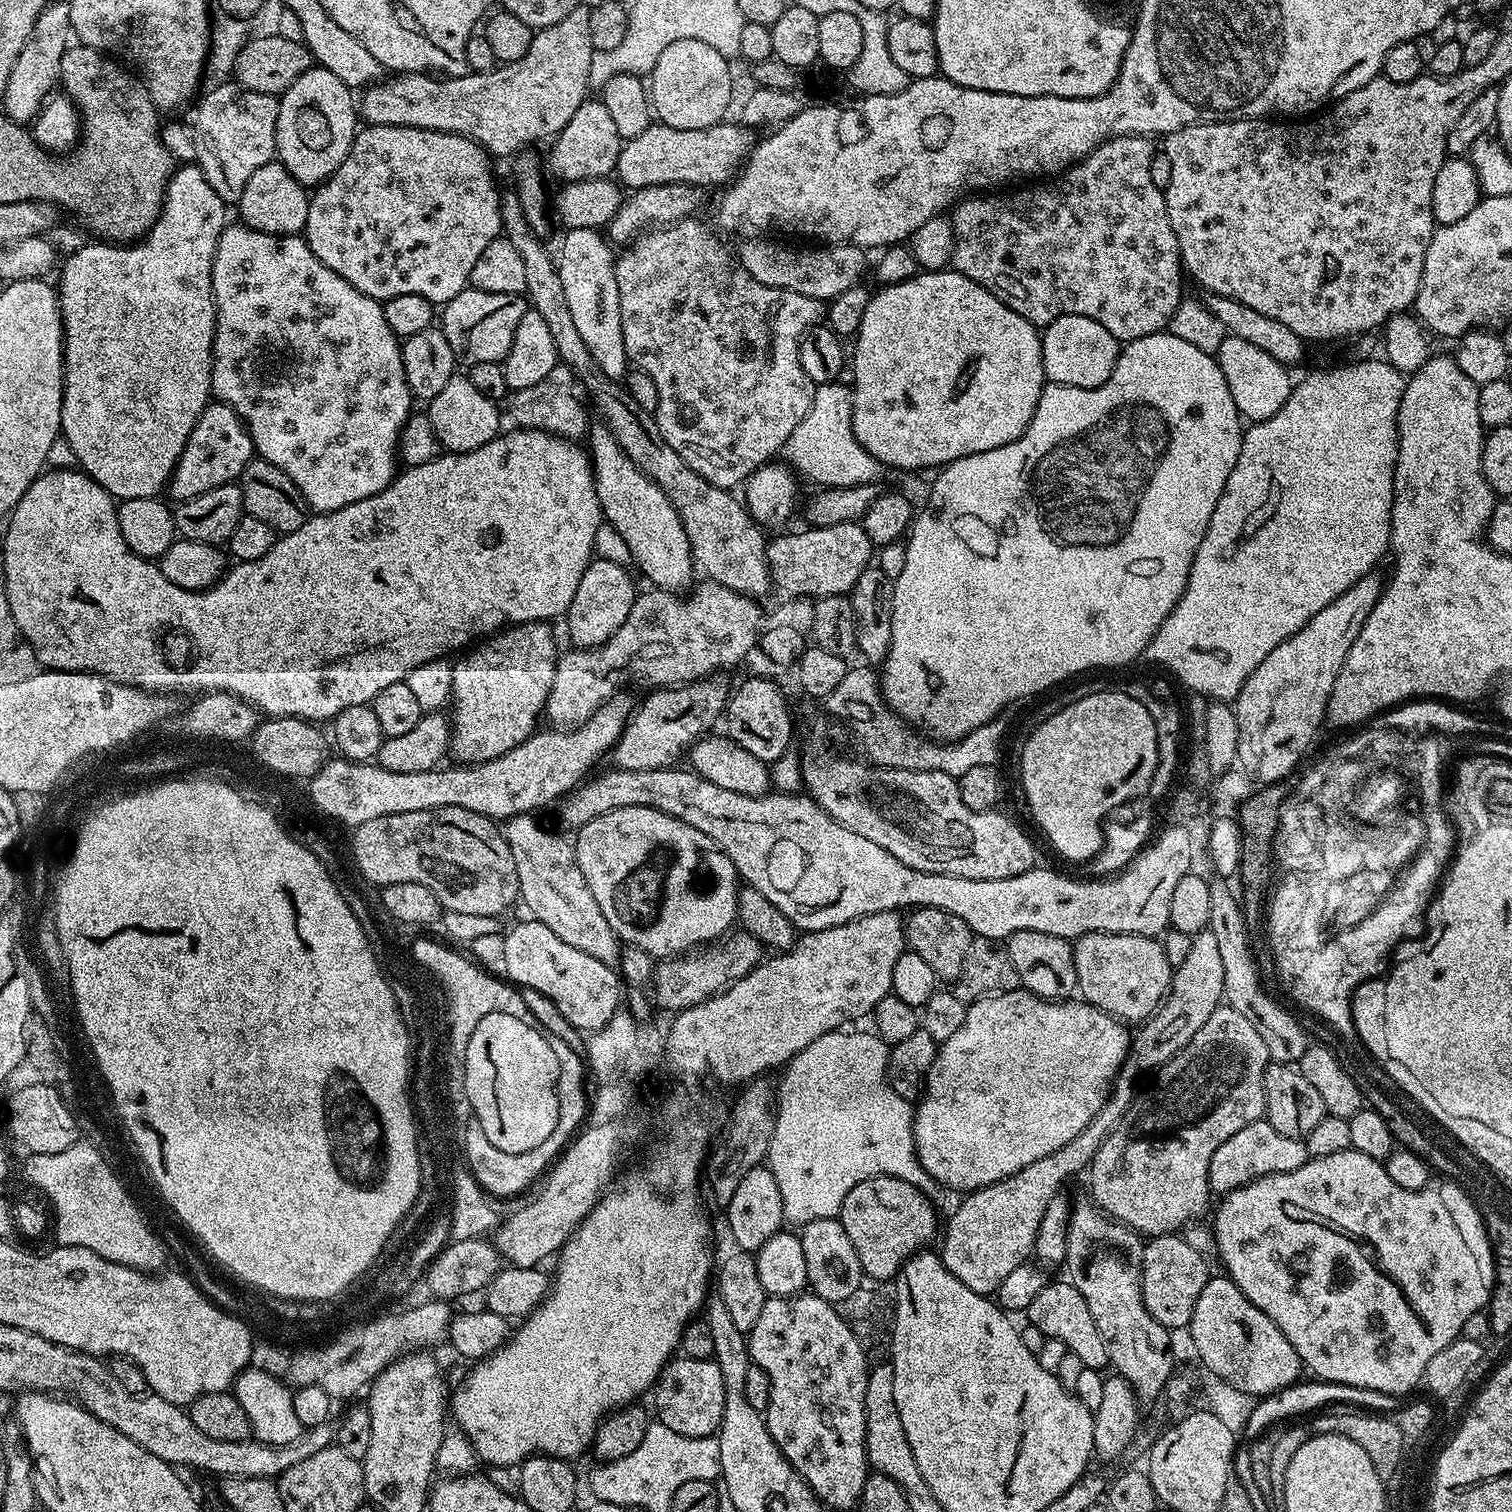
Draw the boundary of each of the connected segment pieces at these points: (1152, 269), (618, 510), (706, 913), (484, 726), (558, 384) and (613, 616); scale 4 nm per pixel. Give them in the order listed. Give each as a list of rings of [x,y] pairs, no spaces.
[[[1116,136],[1104,144],[1099,144],[1095,150],[1083,160],[1065,168],[1063,172],[1045,179],[1043,182],[1033,183],[1031,186],[1020,186],[1013,196],[1000,196],[1004,194],[976,194],[971,198],[964,198],[951,209],[952,221],[952,258],[951,267],[960,272],[966,278],[978,282],[994,298],[1006,302],[1010,310],[1022,314],[1031,324],[1046,326],[1063,316],[1085,316],[1094,318],[1118,342],[1137,340],[1143,336],[1149,336],[1155,332],[1167,329],[1168,320],[1178,310],[1181,300],[1185,299],[1184,280],[1186,273],[1180,263],[1180,247],[1178,238],[1174,238],[1174,226],[1170,226],[1170,218],[1166,214],[1166,202],[1164,201],[1164,189],[1154,186],[1150,178],[1150,166],[1152,159],[1158,155],[1151,139],[1146,136]]]
[[[603,422],[593,423],[587,429],[587,440],[586,448],[590,453],[592,473],[596,476],[596,497],[603,519],[626,542],[631,563],[640,567],[641,574],[652,583],[649,585],[653,589],[683,593],[693,583],[694,561],[678,510],[674,510],[670,498],[662,494],[660,487],[645,472],[638,470],[634,462],[630,462]]]
[[[626,806],[618,810],[610,810],[598,818],[594,818],[586,827],[579,829],[575,836],[576,861],[582,870],[582,878],[586,878],[586,886],[590,886],[590,894],[594,894],[594,902],[598,902],[598,910],[602,910],[602,918],[608,921],[624,944],[638,946],[638,950],[646,950],[646,954],[650,954],[653,958],[673,958],[695,949],[692,948],[695,944],[704,946],[709,942],[719,941],[733,931],[734,925],[737,923],[736,907],[739,904],[742,881],[734,862],[730,862],[726,853],[710,838],[706,838],[706,834],[702,834],[702,830],[694,830],[694,826],[686,826],[686,822],[682,822],[678,818],[670,818],[653,808]]]
[[[548,622],[509,626],[455,665],[448,752],[457,765],[490,762],[537,731],[536,719],[541,719],[556,673],[558,651],[552,627]]]
[[[557,362],[554,370],[550,370],[550,374],[546,374],[546,378],[542,378],[542,382],[538,382],[534,386],[515,389],[507,397],[507,419],[509,416],[516,423],[513,425],[517,429],[533,428],[539,432],[548,432],[552,436],[560,436],[564,440],[579,441],[585,435],[590,419],[588,420],[587,414],[584,413],[584,408],[580,405],[576,392],[578,393],[576,375],[565,364]]]
[[[596,558],[582,574],[582,582],[578,582],[574,602],[570,602],[566,613],[568,636],[576,643],[573,645],[577,649],[597,648],[615,634],[622,622],[626,622],[630,606],[634,606],[638,595],[638,587],[636,588],[628,570],[618,562]]]

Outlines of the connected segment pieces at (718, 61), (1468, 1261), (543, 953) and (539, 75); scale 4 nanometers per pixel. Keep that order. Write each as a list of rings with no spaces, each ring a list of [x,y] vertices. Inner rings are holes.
[[[694,38],[670,42],[670,46],[658,54],[658,62],[650,73],[650,103],[655,119],[678,130],[702,130],[721,123],[732,104],[732,72],[728,64],[729,57],[718,54],[718,50],[714,50],[714,46],[706,46],[706,42],[698,42]]]
[[[1353,1147],[1334,1154],[1311,1157],[1305,1164],[1298,1166],[1298,1170],[1270,1174],[1257,1180],[1251,1180],[1246,1186],[1223,1193],[1221,1200],[1224,1201],[1217,1206],[1216,1217],[1210,1220],[1210,1227],[1214,1237],[1214,1252],[1215,1255],[1220,1255],[1220,1260],[1224,1263],[1223,1271],[1228,1279],[1235,1282],[1238,1290],[1242,1290],[1242,1294],[1246,1294],[1246,1298],[1250,1298],[1250,1302],[1254,1302],[1254,1306],[1258,1306],[1258,1310],[1262,1310],[1262,1314],[1266,1314],[1266,1318],[1270,1318],[1270,1322],[1274,1322],[1278,1326],[1278,1330],[1282,1330],[1282,1334],[1286,1334],[1290,1346],[1294,1346],[1294,1350],[1298,1354],[1301,1365],[1307,1371],[1309,1368],[1316,1375],[1313,1377],[1319,1378],[1321,1381],[1330,1384],[1348,1384],[1351,1388],[1369,1388],[1371,1392],[1385,1396],[1403,1397],[1403,1392],[1410,1391],[1415,1384],[1419,1385],[1423,1381],[1426,1362],[1430,1362],[1430,1358],[1434,1358],[1434,1354],[1438,1354],[1438,1350],[1442,1350],[1442,1346],[1461,1339],[1460,1331],[1463,1324],[1466,1323],[1466,1318],[1470,1318],[1470,1314],[1481,1311],[1488,1303],[1484,1298],[1484,1276],[1488,1276],[1488,1264],[1480,1264],[1480,1268],[1476,1268],[1475,1260],[1472,1260],[1467,1248],[1464,1248],[1457,1227],[1454,1226],[1453,1219],[1445,1209],[1439,1187],[1429,1186],[1422,1190],[1402,1190],[1402,1186],[1396,1185],[1385,1174],[1381,1161],[1370,1158]],[[1352,1232],[1362,1234],[1362,1236],[1370,1238],[1372,1242],[1384,1242],[1386,1256],[1392,1256],[1390,1260],[1394,1260],[1392,1264],[1414,1266],[1420,1270],[1418,1272],[1420,1274],[1418,1284],[1422,1284],[1420,1294],[1422,1294],[1422,1298],[1430,1298],[1430,1304],[1432,1304],[1430,1314],[1428,1314],[1430,1330],[1426,1328],[1426,1324],[1420,1325],[1419,1321],[1414,1320],[1416,1326],[1410,1326],[1414,1330],[1412,1336],[1388,1336],[1388,1332],[1380,1332],[1380,1306],[1364,1306],[1364,1288],[1356,1288],[1356,1282],[1352,1282],[1352,1278],[1356,1278],[1356,1276],[1352,1276],[1353,1268],[1350,1266],[1352,1258],[1342,1256],[1342,1250],[1338,1250],[1338,1243],[1342,1242],[1342,1238],[1344,1238],[1344,1242],[1348,1242]],[[1340,1272],[1344,1272],[1344,1276],[1350,1278],[1350,1282],[1334,1282],[1334,1278]]]
[[[525,918],[521,924],[507,929],[504,944],[502,968],[508,971],[507,979],[513,985],[532,987],[550,998],[559,1013],[580,1033],[594,1034],[602,1030],[621,1005],[622,980],[617,969],[598,962],[598,958],[590,958],[590,954],[582,954],[582,950],[574,950],[574,946],[562,942],[550,926]]]
[[[581,6],[566,14],[562,22],[554,22],[554,26],[541,28],[530,42],[530,50],[509,64],[493,66],[489,72],[469,71],[466,76],[450,76],[437,78],[422,72],[406,72],[381,79],[363,89],[358,100],[358,112],[365,116],[368,124],[378,126],[402,126],[403,128],[426,128],[431,132],[453,132],[481,144],[489,157],[515,157],[523,153],[527,144],[535,140],[555,138],[568,122],[575,118],[575,111],[589,99],[590,62],[593,47],[590,42],[591,11]]]

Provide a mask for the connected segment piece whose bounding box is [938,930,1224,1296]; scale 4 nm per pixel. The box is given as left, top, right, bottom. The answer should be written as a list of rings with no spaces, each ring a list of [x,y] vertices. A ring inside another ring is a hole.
[[[1203,930],[1192,937],[1192,945],[1187,951],[1186,958],[1183,959],[1181,965],[1174,968],[1172,984],[1168,988],[1168,994],[1164,997],[1163,1004],[1137,1027],[1140,1028],[1137,1032],[1131,1033],[1128,1056],[1120,1065],[1120,1073],[1116,1075],[1116,1081],[1112,1084],[1107,1102],[1102,1106],[1102,1110],[1098,1110],[1098,1114],[1090,1122],[1090,1126],[1086,1126],[1086,1130],[1082,1130],[1082,1134],[1078,1134],[1078,1138],[1066,1142],[1066,1146],[1062,1146],[1062,1150],[1054,1150],[1054,1154],[1050,1154],[1046,1158],[1038,1158],[1038,1162],[1030,1162],[1030,1166],[1026,1166],[1026,1170],[1018,1170],[1018,1174],[1014,1174],[1010,1178],[1002,1178],[990,1186],[977,1188],[975,1192],[967,1193],[961,1199],[964,1201],[957,1206],[956,1213],[948,1220],[948,1229],[944,1232],[944,1245],[938,1248],[940,1260],[946,1266],[946,1270],[950,1274],[954,1274],[954,1278],[958,1278],[958,1282],[966,1282],[966,1286],[970,1286],[970,1290],[988,1296],[999,1289],[1002,1278],[1006,1278],[1006,1274],[1010,1274],[1010,1270],[1015,1270],[1019,1264],[1025,1263],[1033,1255],[1038,1226],[1042,1222],[1042,1214],[1046,1214],[1046,1206],[1050,1206],[1050,1198],[1061,1191],[1060,1186],[1074,1172],[1081,1171],[1080,1173],[1083,1173],[1091,1165],[1094,1154],[1098,1154],[1098,1146],[1102,1146],[1102,1142],[1120,1123],[1126,1110],[1136,1099],[1138,1095],[1136,1083],[1139,1082],[1140,1075],[1143,1072],[1155,1073],[1163,1068],[1166,1062],[1173,1060],[1188,1045],[1190,1038],[1194,1038],[1194,1034],[1198,1030],[1202,1030],[1202,1026],[1206,1026],[1206,1018],[1210,1018],[1210,1014],[1214,1014],[1214,1010],[1221,1007],[1223,1000],[1224,971],[1222,970],[1222,958],[1218,954],[1218,942],[1212,932]]]

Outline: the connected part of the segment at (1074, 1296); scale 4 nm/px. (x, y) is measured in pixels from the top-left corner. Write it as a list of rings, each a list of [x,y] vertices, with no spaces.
[[[1049,1282],[1047,1286],[1030,1302],[1026,1313],[1027,1323],[1038,1326],[1049,1341],[1057,1340],[1064,1348],[1069,1348],[1084,1368],[1104,1370],[1109,1367],[1106,1346],[1098,1334],[1098,1326],[1094,1326],[1094,1314],[1090,1314],[1090,1306],[1086,1306],[1086,1298],[1078,1294],[1078,1290],[1070,1282],[1056,1284]]]

